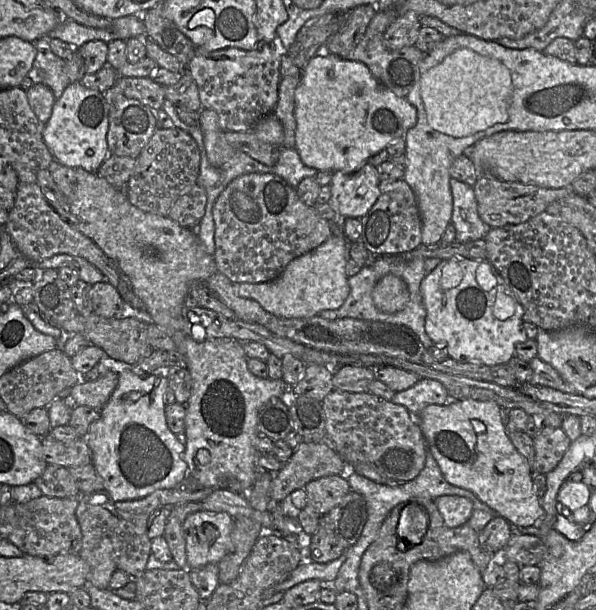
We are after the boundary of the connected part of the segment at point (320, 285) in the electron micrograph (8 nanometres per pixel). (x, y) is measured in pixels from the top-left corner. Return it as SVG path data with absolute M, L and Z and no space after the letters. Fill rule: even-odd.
M337 215L331 221L333 234L317 248L293 259L275 279L263 283L236 285L240 297L257 301L266 311L281 317L307 318L319 315L323 310L339 308L349 295L346 264L347 243L342 231L342 220Z

